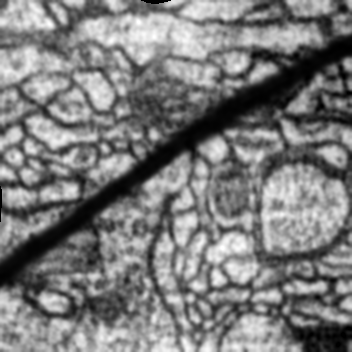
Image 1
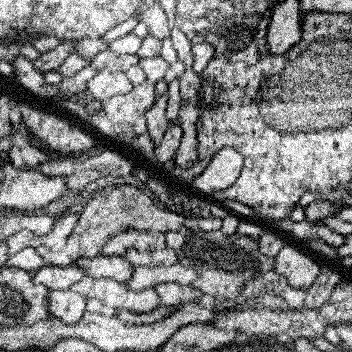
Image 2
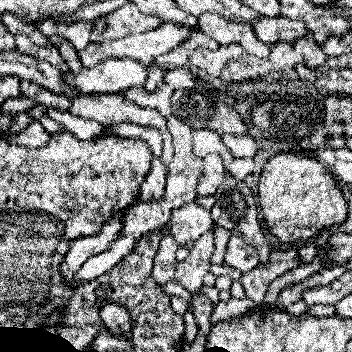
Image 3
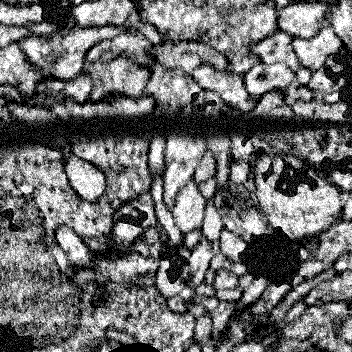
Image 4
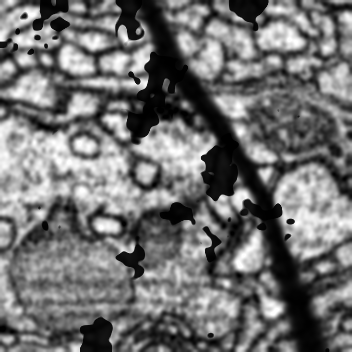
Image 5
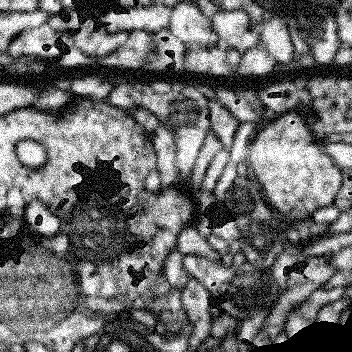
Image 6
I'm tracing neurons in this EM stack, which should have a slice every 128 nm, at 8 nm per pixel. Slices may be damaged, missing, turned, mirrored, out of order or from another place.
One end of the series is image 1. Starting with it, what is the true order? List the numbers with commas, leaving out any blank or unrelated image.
1, 2, 3, 4, 5, 6

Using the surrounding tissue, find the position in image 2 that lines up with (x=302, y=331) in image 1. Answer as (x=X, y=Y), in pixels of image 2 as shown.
(x=45, y=27)

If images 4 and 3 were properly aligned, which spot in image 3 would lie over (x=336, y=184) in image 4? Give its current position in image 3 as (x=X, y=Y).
(x=339, y=178)

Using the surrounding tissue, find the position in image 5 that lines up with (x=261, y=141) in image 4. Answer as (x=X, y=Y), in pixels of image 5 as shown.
(x=282, y=162)

